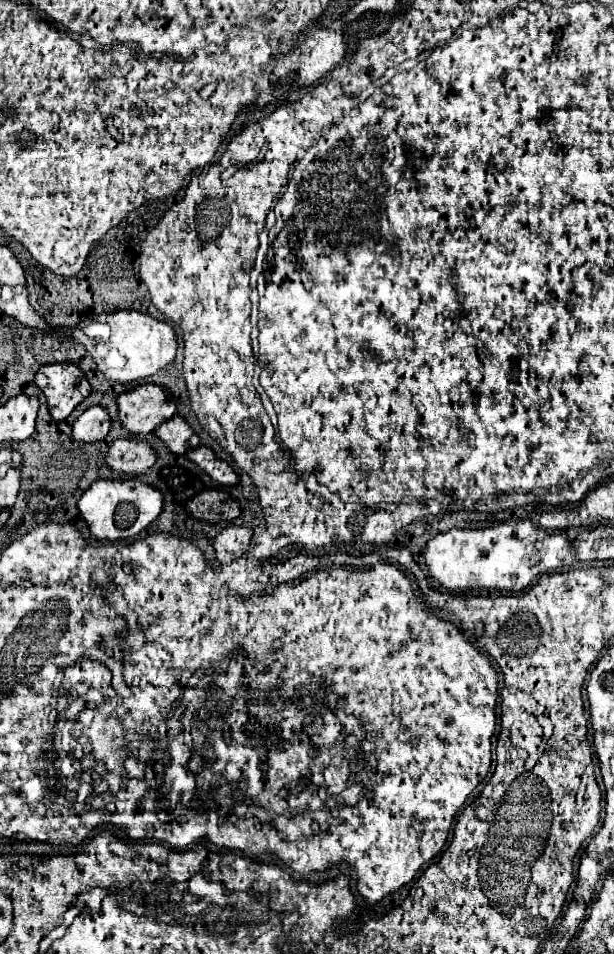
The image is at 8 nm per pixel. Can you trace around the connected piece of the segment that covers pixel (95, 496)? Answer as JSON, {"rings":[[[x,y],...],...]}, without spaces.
{"rings":[[[96,481],[92,487],[86,489],[86,493],[78,501],[80,517],[90,529],[90,535],[96,541],[118,541],[138,535],[142,529],[146,529],[162,511],[162,495],[158,489],[138,481]]]}

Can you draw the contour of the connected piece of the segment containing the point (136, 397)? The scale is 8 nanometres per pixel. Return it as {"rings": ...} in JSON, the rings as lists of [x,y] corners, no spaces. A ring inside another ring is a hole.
{"rings":[[[138,385],[116,397],[120,423],[134,435],[146,435],[176,413],[168,391],[160,385]]]}

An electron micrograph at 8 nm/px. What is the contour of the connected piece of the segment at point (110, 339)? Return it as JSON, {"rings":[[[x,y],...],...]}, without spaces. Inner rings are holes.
{"rings":[[[114,311],[94,317],[92,321],[84,323],[84,335],[74,335],[74,339],[84,345],[90,357],[94,357],[98,371],[114,383],[130,383],[154,375],[174,359],[178,347],[174,329],[168,323],[138,311]],[[90,325],[96,327],[88,331]],[[102,325],[106,327],[106,331],[102,329]]]}

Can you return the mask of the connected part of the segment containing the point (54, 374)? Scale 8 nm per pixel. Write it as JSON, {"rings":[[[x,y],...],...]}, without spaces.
{"rings":[[[72,363],[40,367],[34,383],[46,395],[54,421],[64,421],[74,411],[74,407],[90,395],[90,385],[84,373]]]}

